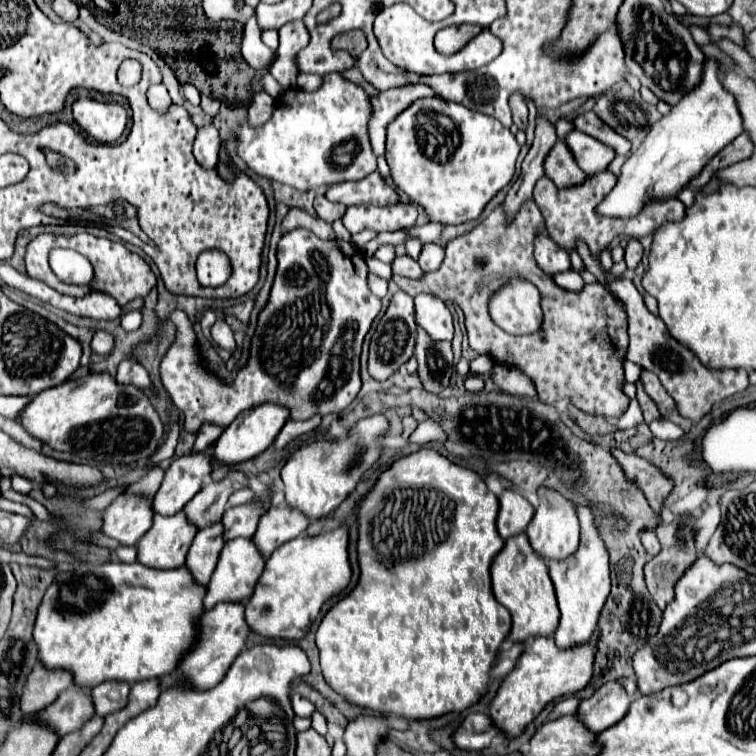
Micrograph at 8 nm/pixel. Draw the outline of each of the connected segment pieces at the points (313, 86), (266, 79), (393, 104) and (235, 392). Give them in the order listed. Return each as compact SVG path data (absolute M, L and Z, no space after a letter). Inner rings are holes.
M300 73L297 78L297 88L307 92L315 91L322 84L322 77L316 74Z
M267 72L267 74L263 74L263 86L265 86L265 92L267 94L271 94L273 98L277 98L281 92L283 92L283 88L281 88L281 84Z
M409 84L403 88L391 88L381 92L379 98L373 98L373 118L369 120L369 136L373 152L379 156L385 150L385 134L389 122L401 114L411 102L423 96L433 96L433 90L425 84Z
M297 228L283 234L277 248L277 276L271 298L259 314L251 342L249 364L239 370L233 384L223 384L199 366L197 340L187 314L174 310L169 320L177 324L177 340L161 362L161 380L183 414L183 430L199 434L205 422L227 428L243 410L261 404L279 404L289 410L287 420L339 414L361 388L359 354L371 322L381 310L381 300L369 290L369 270L357 270L343 252L343 240L321 240L311 230ZM349 326L349 360L333 360L333 346Z

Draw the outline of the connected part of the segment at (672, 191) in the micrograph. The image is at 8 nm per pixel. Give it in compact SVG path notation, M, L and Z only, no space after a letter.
M707 58L701 84L685 94L667 116L651 126L645 142L625 160L615 188L595 208L599 216L633 218L649 202L677 198L685 184L695 180L705 164L743 132L743 120L735 98L717 80L717 68L719 64L713 58Z

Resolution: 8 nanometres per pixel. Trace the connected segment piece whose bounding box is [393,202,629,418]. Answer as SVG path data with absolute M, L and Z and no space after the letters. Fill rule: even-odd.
M525 202L511 226L505 226L503 212L495 210L479 226L447 242L445 260L439 270L429 272L419 280L401 276L393 276L393 280L411 296L427 292L439 296L443 302L457 304L465 314L469 346L477 354L489 356L495 364L515 366L529 376L541 402L551 404L567 398L585 414L619 418L629 406L629 398L623 392L623 364L629 346L625 304L611 296L599 282L583 286L579 292L559 288L533 258L535 232L545 232L545 224L535 202ZM509 274L521 274L521 278L529 278L541 290L543 326L535 334L511 336L499 330L499 326L489 318L489 294L497 290Z

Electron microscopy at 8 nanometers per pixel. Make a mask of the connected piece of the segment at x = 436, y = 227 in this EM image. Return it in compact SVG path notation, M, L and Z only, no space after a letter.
M425 224L425 226L415 226L411 230L411 236L421 238L421 242L439 242L441 234L443 234L445 224Z

